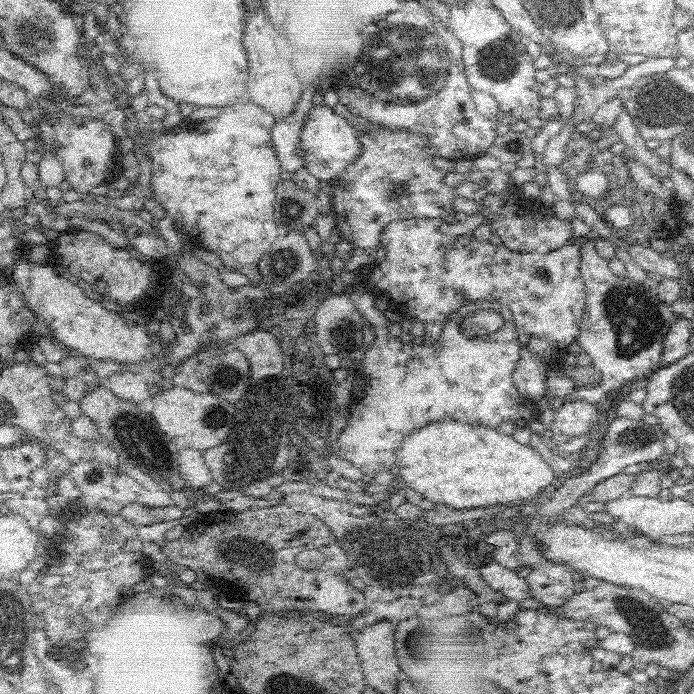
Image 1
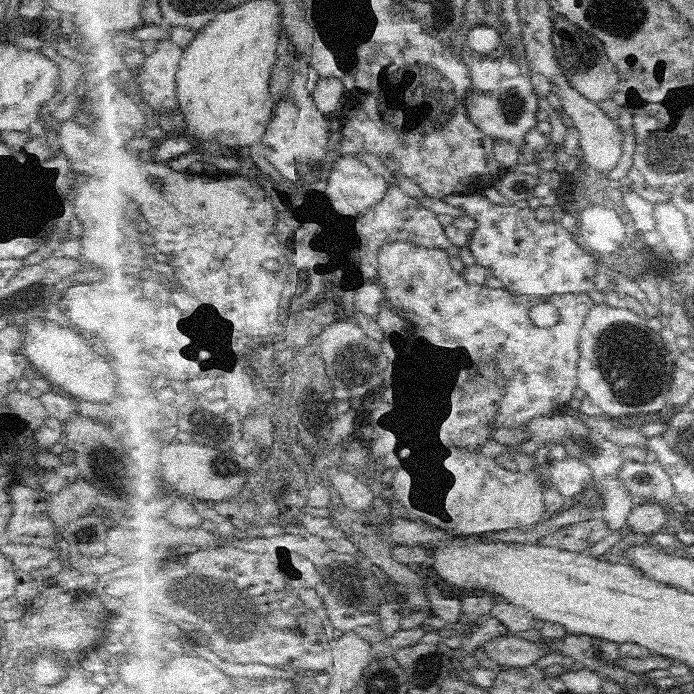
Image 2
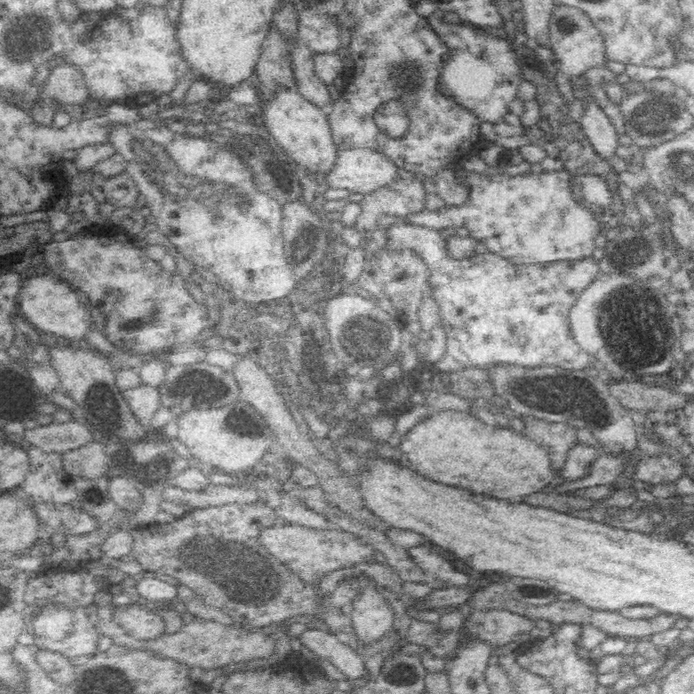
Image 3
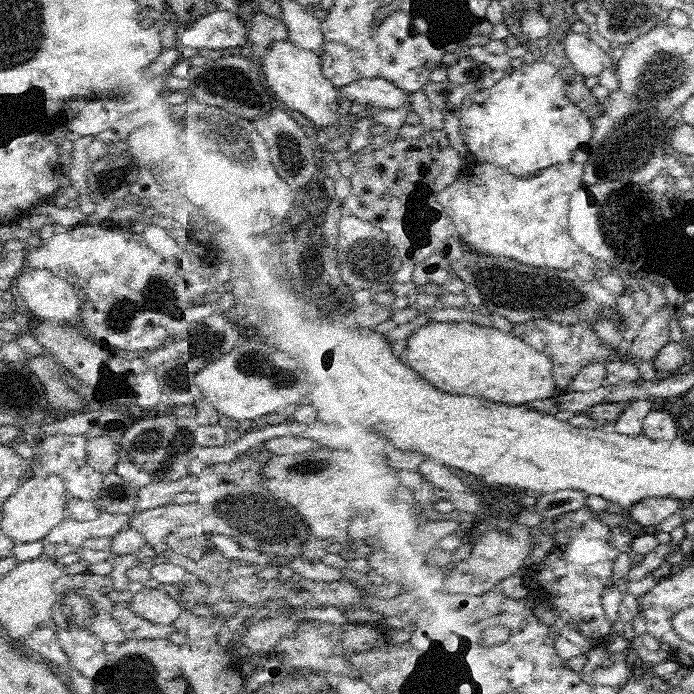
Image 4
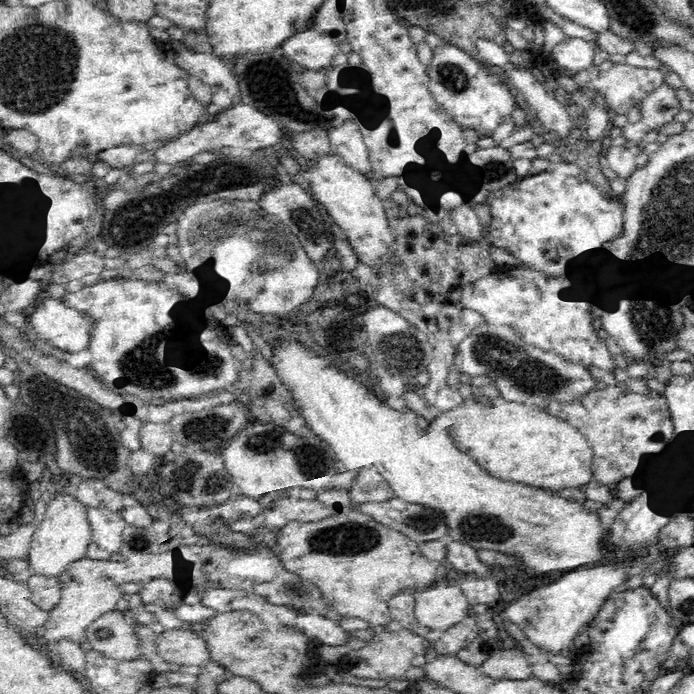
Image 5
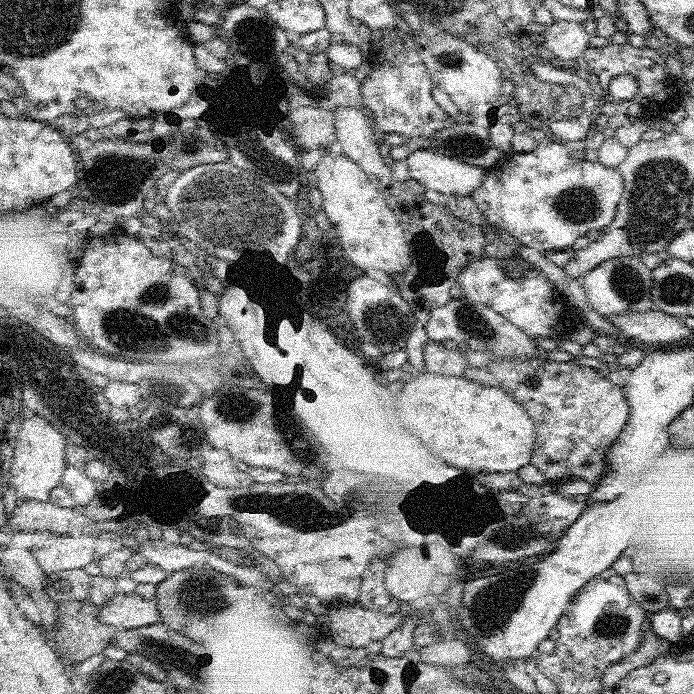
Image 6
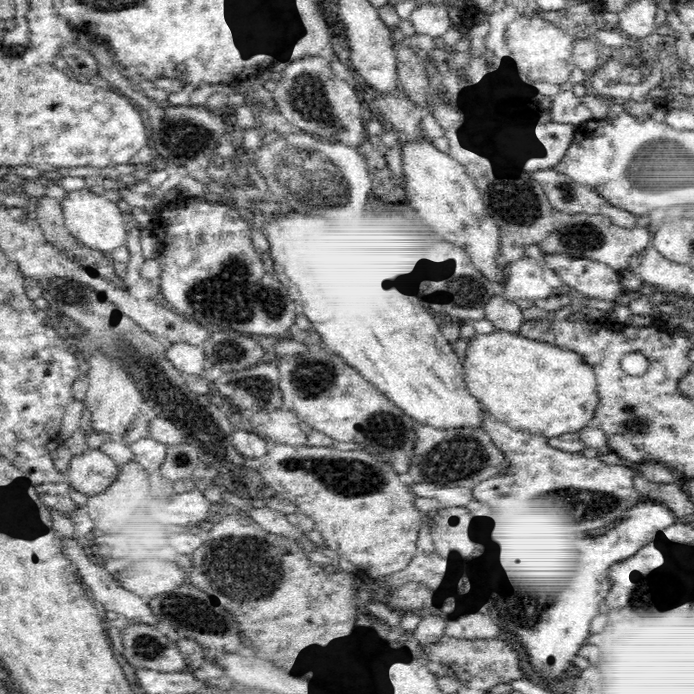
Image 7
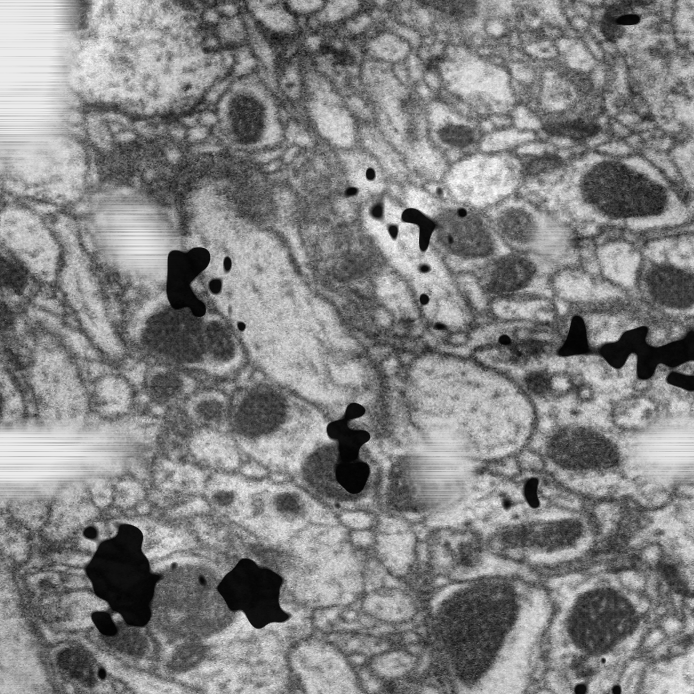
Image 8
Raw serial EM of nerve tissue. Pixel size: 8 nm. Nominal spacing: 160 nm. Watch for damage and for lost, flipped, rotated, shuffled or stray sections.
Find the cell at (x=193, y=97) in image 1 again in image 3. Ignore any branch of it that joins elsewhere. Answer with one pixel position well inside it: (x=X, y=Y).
(x=223, y=17)

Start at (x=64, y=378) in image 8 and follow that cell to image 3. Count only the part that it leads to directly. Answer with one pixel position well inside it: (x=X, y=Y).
(x=6, y=525)

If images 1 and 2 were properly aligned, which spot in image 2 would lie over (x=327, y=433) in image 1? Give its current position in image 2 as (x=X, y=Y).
(x=321, y=464)

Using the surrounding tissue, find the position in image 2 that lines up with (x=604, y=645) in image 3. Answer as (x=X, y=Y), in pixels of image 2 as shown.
(x=588, y=678)

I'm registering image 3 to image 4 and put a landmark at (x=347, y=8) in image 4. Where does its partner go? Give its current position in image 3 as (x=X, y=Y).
(x=371, y=83)

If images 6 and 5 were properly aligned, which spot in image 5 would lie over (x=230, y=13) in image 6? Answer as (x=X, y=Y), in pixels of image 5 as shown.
(x=235, y=49)

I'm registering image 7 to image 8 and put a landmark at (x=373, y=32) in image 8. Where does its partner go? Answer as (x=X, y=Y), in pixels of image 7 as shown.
(x=434, y=0)

